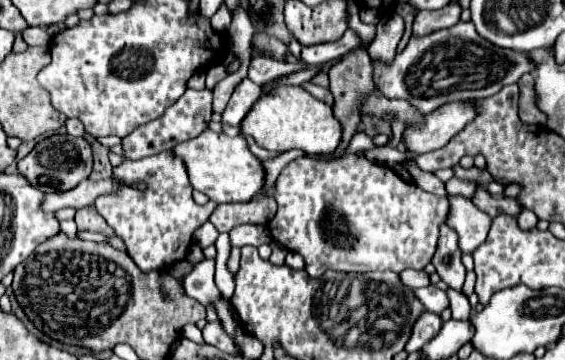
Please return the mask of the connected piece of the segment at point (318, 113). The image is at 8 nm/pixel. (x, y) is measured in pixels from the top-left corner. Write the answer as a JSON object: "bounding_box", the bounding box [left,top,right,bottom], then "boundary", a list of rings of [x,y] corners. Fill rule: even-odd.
{"bounding_box":[241,86,341,154],"boundary":[[[277,86],[261,96],[241,122],[241,134],[251,136],[265,150],[305,150],[307,154],[333,152],[341,140],[341,124],[333,118],[331,106],[313,98],[301,86]]]}

